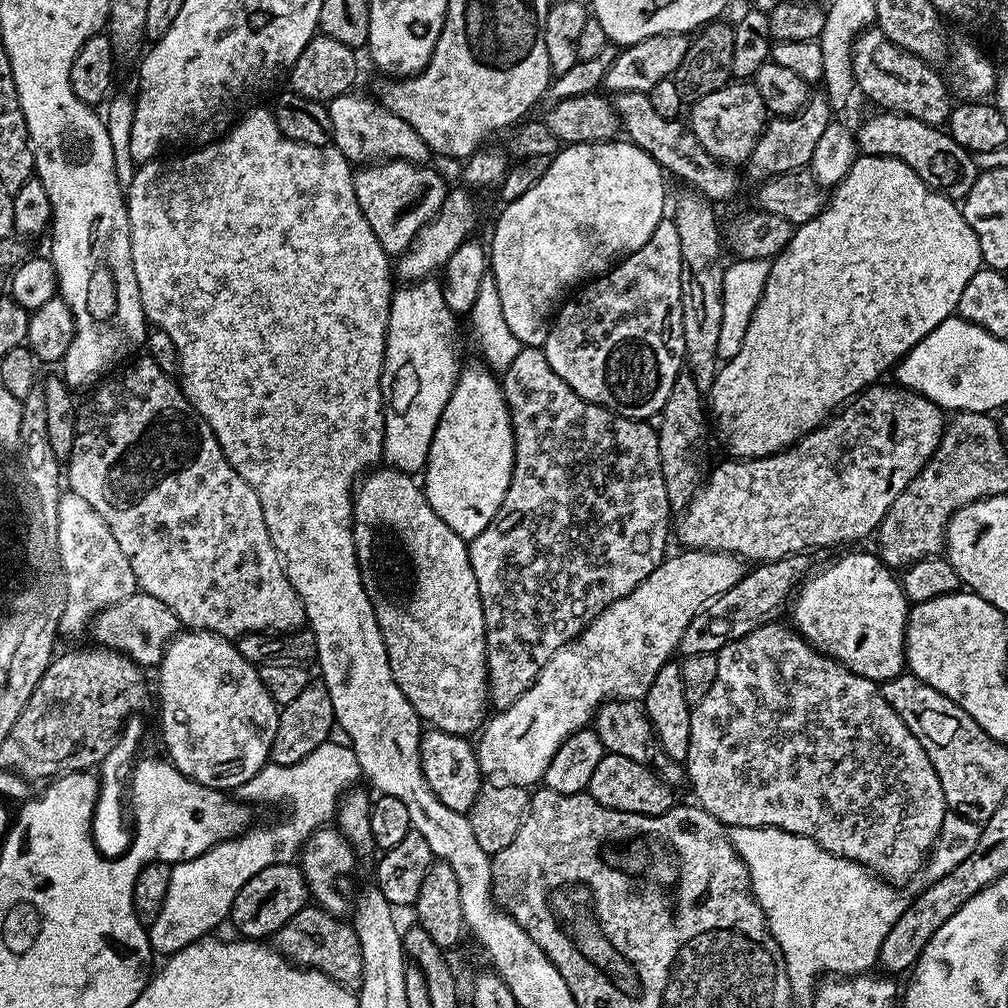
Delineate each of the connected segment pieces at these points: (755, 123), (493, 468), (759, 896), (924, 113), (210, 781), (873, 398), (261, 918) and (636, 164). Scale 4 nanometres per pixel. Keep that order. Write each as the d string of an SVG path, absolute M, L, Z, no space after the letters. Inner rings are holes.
M729 82L725 88L714 90L714 94L706 94L706 98L695 101L691 108L690 131L694 138L702 142L715 160L729 166L743 165L750 158L758 138L764 133L769 115L762 102L762 94L758 94L752 82Z
M465 367L457 376L456 386L446 402L446 410L442 410L442 418L434 430L428 463L422 473L422 487L430 506L434 506L434 514L438 514L438 518L442 518L442 522L446 522L446 526L450 526L450 530L454 530L454 534L461 536L465 542L482 534L482 530L490 526L494 514L498 514L498 506L502 506L502 498L506 498L514 466L516 439L504 401L504 389L501 381L497 377L495 380L487 372L489 369L484 368Z
M733 828L730 839L734 850L748 868L752 894L767 916L768 928L782 950L792 994L797 1001L811 1001L818 981L829 974L840 978L858 976L867 973L871 969L868 967L879 961L882 942L904 909L906 896L900 893L903 891L897 890L861 864L830 854L810 838L783 832L781 828Z
M869 27L855 41L852 58L852 78L859 95L861 92L866 99L873 100L877 104L875 106L877 109L896 112L899 116L918 118L918 122L923 124L943 125L947 121L948 115L952 113L954 100L950 95L950 88L945 77L943 80L936 71L937 69L933 65L926 63L922 58L918 58L914 54L902 50L894 42L890 42L890 38L886 38L886 34L882 34L879 27Z
M188 630L176 637L164 651L160 672L160 732L164 735L167 759L195 784L221 790L236 790L269 763L272 739L278 730L278 705L262 686L257 665L238 654L235 643L213 632Z
M877 382L852 397L835 414L828 417L820 427L813 432L807 432L801 440L791 444L783 452L773 452L770 456L755 458L728 458L725 464L720 464L712 473L707 473L706 479L697 488L691 502L682 509L674 520L674 536L681 540L688 550L703 550L705 552L728 552L731 556L739 556L745 562L765 562L798 556L807 553L807 548L832 548L835 544L848 544L851 540L860 540L879 529L884 515L890 510L894 498L906 490L906 486L926 466L926 462L940 445L946 423L945 409L938 407L930 398L920 392L911 392L909 388L891 386L883 388L883 383Z
M295 863L266 866L266 870L254 874L254 878L238 890L238 898L234 898L232 903L230 924L241 932L237 932L241 937L260 942L275 937L279 928L286 926L286 922L290 922L298 910L305 908L309 900L308 883Z
M617 138L602 144L569 144L561 147L560 151L551 157L549 169L537 184L530 186L517 201L505 204L500 208L496 229L492 232L492 248L490 244L490 278L498 286L498 298L502 298L502 315L506 317L506 326L510 326L510 330L514 330L514 338L518 338L521 345L530 348L543 348L548 337L550 321L553 319L558 305L573 289L585 282L595 280L597 276L603 276L617 258L646 246L650 234L654 234L654 226L658 226L658 222L665 219L666 216L666 212L664 212L664 180L666 181L666 176L660 164L654 162L654 158L650 154L646 154L627 139Z

